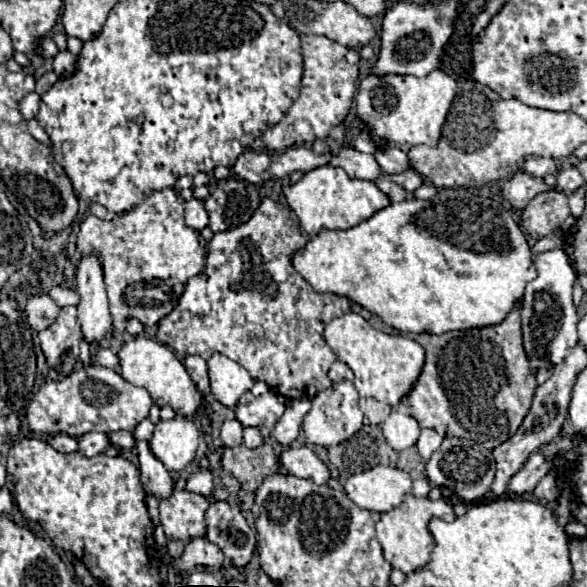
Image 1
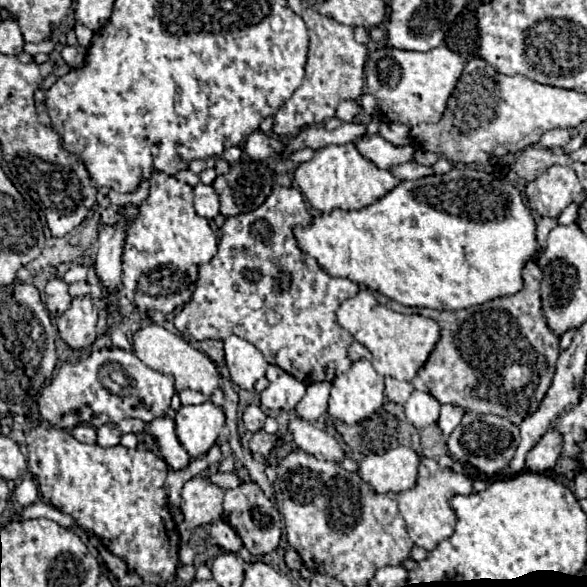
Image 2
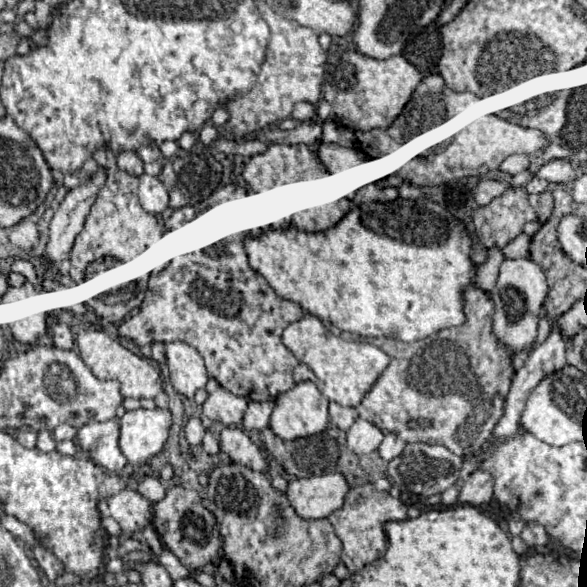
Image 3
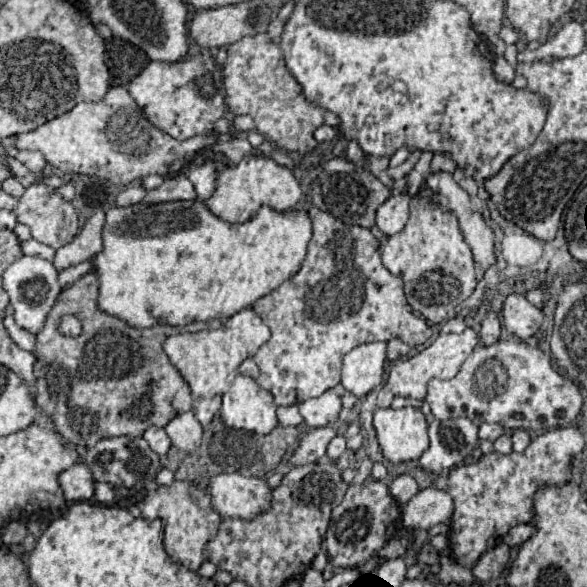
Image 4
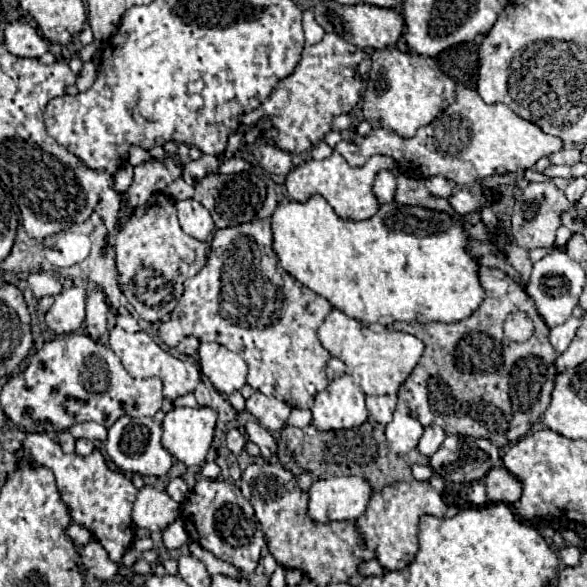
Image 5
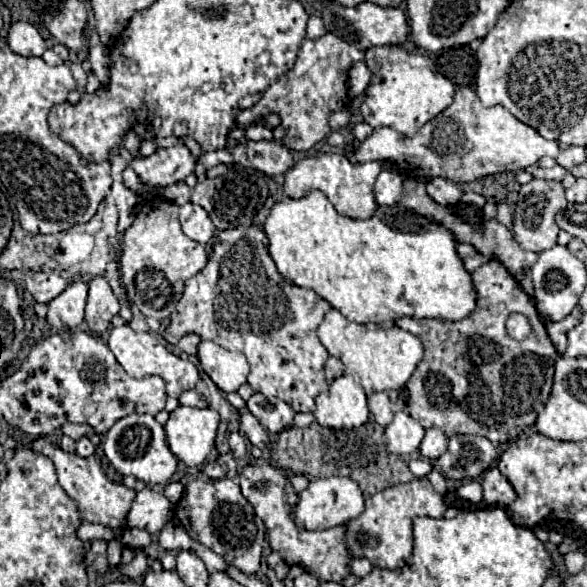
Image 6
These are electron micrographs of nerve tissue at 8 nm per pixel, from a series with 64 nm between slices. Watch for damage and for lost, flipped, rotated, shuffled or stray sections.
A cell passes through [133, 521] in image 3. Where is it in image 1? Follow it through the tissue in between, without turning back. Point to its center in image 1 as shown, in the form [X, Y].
[182, 514]

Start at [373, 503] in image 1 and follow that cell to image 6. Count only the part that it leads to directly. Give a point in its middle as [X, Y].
[328, 503]

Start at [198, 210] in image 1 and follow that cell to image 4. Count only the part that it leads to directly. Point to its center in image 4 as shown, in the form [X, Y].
[391, 217]

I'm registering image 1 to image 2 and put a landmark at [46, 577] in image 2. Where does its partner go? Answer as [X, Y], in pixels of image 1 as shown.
[21, 586]

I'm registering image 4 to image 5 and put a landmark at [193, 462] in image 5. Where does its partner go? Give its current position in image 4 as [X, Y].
[393, 462]

